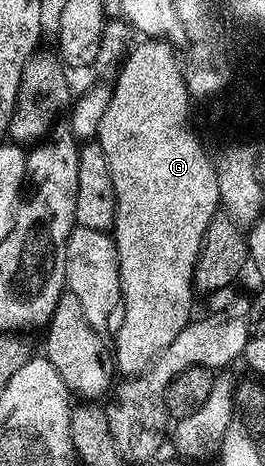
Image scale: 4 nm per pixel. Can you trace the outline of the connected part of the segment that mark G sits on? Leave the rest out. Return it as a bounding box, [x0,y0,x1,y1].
[95,47,221,377]

